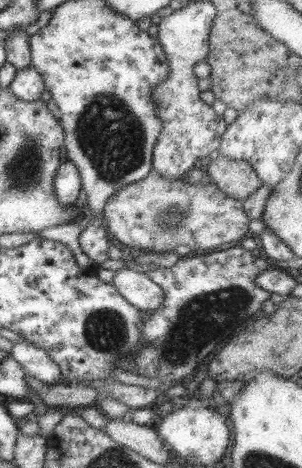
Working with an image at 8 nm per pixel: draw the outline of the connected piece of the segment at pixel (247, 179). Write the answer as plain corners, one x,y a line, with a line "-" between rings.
219,156
207,166
205,177
230,197
244,200
261,185
255,169
242,160

